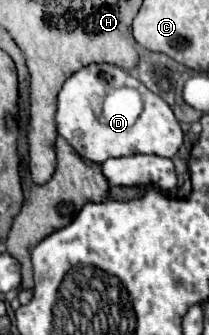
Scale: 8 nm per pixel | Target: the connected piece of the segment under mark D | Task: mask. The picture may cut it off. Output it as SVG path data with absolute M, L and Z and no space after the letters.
M112 64L84 66L64 82L58 94L56 130L82 158L96 164L130 154L172 158L184 140L172 108L126 70Z

